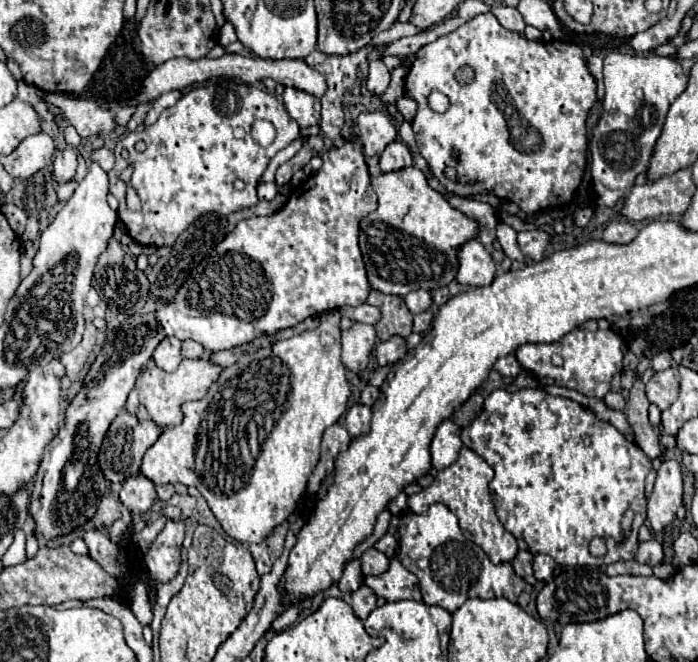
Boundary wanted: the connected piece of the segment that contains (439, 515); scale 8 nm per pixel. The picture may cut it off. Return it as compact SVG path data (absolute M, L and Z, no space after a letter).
M442 503L430 505L430 509L422 515L404 513L398 531L400 549L396 557L406 569L410 569L418 577L424 603L428 605L440 605L442 609L454 613L468 597L480 599L506 597L508 601L516 603L518 595L524 589L524 579L520 579L514 573L512 565L510 563L494 565L476 543L464 537L464 533L458 527L456 515Z

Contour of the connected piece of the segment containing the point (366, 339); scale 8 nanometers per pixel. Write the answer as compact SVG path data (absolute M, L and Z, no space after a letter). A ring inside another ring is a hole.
M354 323L350 329L342 331L342 363L352 373L360 373L368 365L370 351L376 343L374 325Z

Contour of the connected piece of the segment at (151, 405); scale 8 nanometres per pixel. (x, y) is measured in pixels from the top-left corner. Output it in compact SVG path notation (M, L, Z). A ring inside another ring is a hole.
M184 359L180 363L180 367L174 373L164 373L158 367L146 369L138 381L138 393L140 393L140 403L146 407L148 415L152 417L152 421L160 427L170 427L170 425L178 425L182 421L182 413L180 413L180 405L184 401L196 401L202 399L210 385L216 381L218 373L222 371L222 367L208 363L206 359Z

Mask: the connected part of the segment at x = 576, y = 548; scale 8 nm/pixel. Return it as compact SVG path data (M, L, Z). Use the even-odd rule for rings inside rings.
M496 389L486 397L482 415L470 427L462 429L462 441L494 469L496 475L490 483L490 495L498 519L506 531L528 543L530 553L546 553L560 565L581 567L600 567L634 559L638 549L638 529L646 521L644 479L652 469L652 461L638 445L626 441L618 429L600 421L590 409L540 389ZM628 509L634 511L632 533L618 545L622 539L620 519ZM594 537L604 539L608 547L604 557L592 557L588 553L588 543Z

